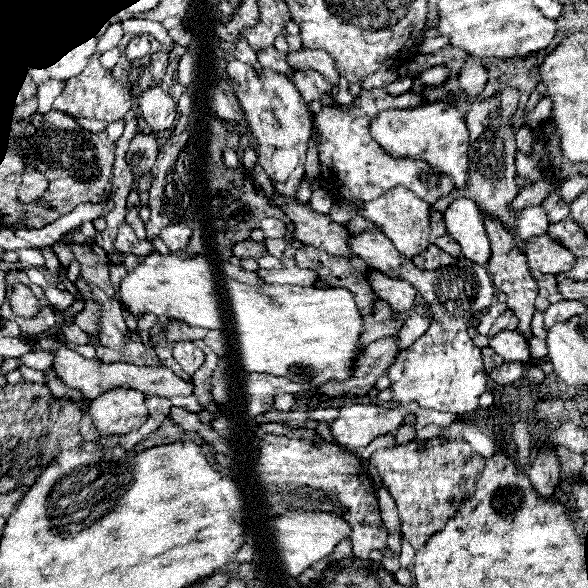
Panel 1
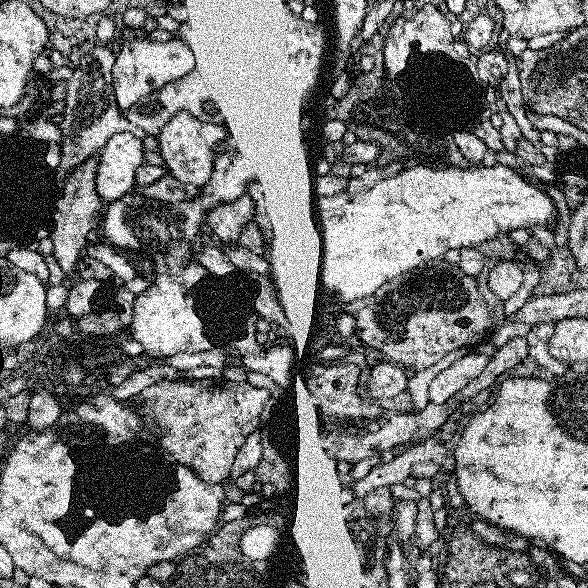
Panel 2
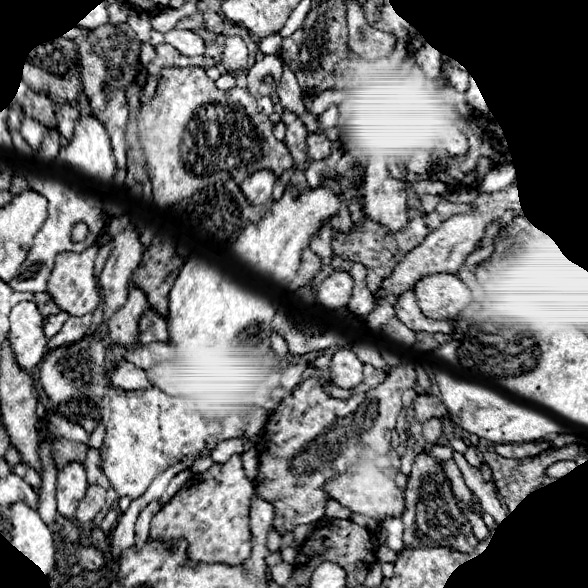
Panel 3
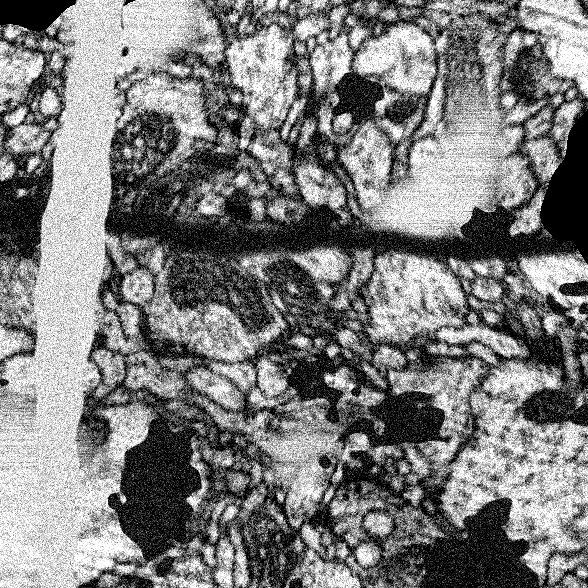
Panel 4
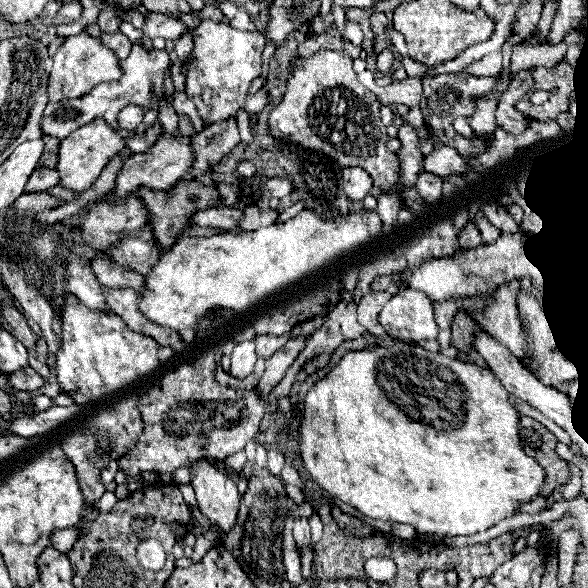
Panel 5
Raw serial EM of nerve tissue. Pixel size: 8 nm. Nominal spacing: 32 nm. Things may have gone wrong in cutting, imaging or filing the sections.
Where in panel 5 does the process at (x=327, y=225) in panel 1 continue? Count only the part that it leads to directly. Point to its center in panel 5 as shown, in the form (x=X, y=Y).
(x=209, y=146)

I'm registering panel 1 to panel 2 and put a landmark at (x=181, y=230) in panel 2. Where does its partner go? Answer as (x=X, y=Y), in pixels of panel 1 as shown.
(x=438, y=295)

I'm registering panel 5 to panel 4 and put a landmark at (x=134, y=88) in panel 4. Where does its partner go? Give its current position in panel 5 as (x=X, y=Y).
(x=345, y=56)

